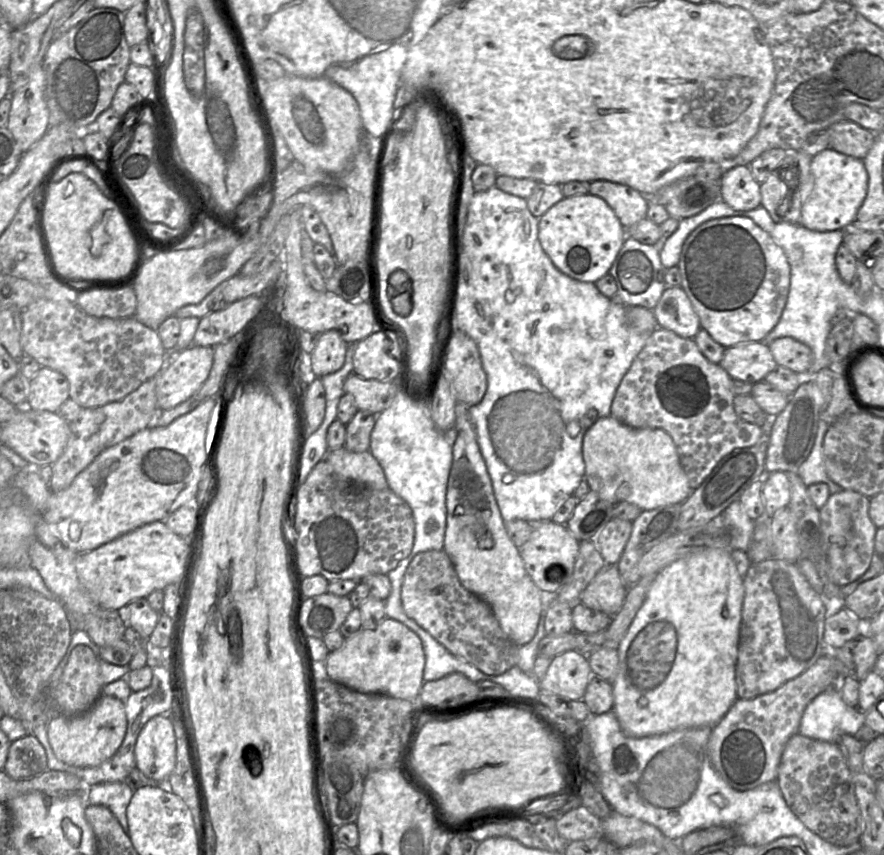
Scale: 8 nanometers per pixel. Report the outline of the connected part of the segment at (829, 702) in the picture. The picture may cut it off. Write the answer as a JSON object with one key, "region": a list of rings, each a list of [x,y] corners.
{"region":[[[838,687],[818,694],[805,708],[799,731],[806,737],[838,742],[843,735],[854,736],[865,725],[865,712],[844,702]]]}

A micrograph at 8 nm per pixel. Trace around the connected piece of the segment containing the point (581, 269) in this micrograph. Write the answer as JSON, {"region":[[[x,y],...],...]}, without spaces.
{"region":[[[590,193],[563,197],[538,219],[538,238],[547,256],[562,273],[582,282],[595,283],[601,277],[609,274],[626,236],[627,229],[622,226],[607,202]]]}

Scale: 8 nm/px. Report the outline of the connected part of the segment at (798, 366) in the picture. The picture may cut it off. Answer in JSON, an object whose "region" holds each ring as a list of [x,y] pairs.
{"region":[[[792,337],[777,338],[768,346],[778,366],[808,376],[813,363],[813,353],[809,346]]]}

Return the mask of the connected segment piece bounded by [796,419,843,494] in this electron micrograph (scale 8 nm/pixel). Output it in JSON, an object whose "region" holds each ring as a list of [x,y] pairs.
{"region":[[[825,420],[818,421],[816,439],[813,448],[807,459],[797,469],[798,475],[802,478],[806,486],[815,483],[825,483],[828,485],[830,494],[843,491],[843,488],[832,481],[825,469],[823,442],[829,424]]]}

